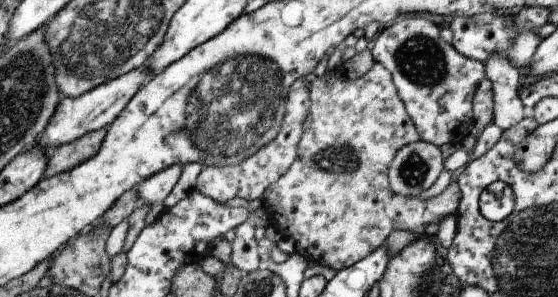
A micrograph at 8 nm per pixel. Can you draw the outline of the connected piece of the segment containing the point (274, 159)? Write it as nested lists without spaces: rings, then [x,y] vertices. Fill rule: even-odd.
[[[298,78],[292,82],[292,85],[287,89],[285,110],[276,135],[262,148],[238,163],[225,166],[204,166],[196,178],[194,191],[208,196],[213,202],[219,204],[232,199],[232,197],[240,197],[246,202],[260,198],[266,187],[273,184],[294,161],[296,148],[303,132],[302,124],[309,110],[308,92],[304,78]]]

